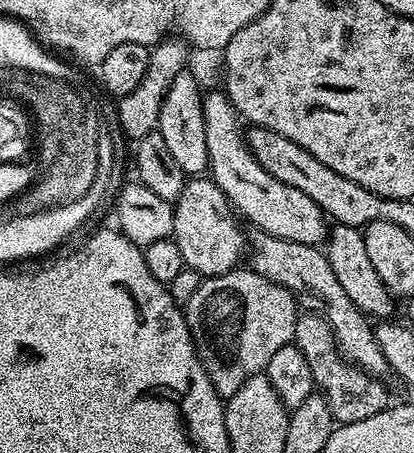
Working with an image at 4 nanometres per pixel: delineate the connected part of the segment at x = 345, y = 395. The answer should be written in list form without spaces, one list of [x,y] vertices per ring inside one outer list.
[[[298,313],[292,345],[297,346],[307,359],[314,387],[327,400],[334,423],[343,426],[355,424],[359,420],[367,420],[367,416],[383,412],[390,405],[389,390],[378,375],[369,374],[341,357],[333,340],[333,330],[320,314]]]

